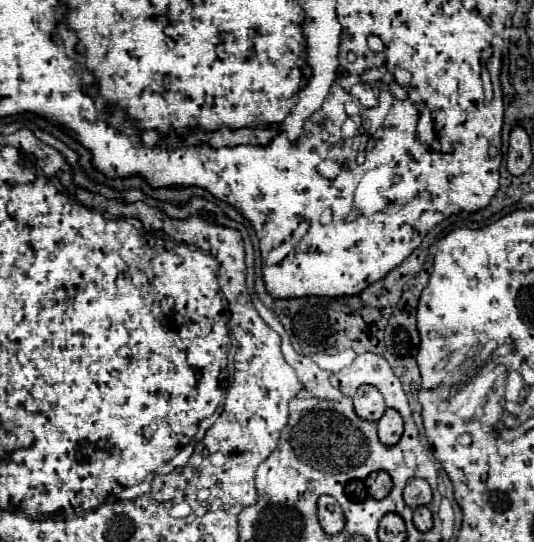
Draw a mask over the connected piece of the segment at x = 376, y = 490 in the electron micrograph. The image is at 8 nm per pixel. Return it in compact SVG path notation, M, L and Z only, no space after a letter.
M374 471L366 477L366 485L374 499L384 499L392 489L392 479L386 471Z

